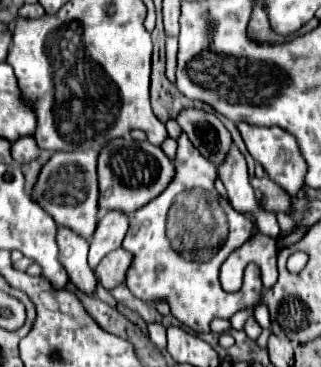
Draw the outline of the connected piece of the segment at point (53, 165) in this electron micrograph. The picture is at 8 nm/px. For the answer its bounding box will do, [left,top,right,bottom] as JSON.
[32,150,98,238]

